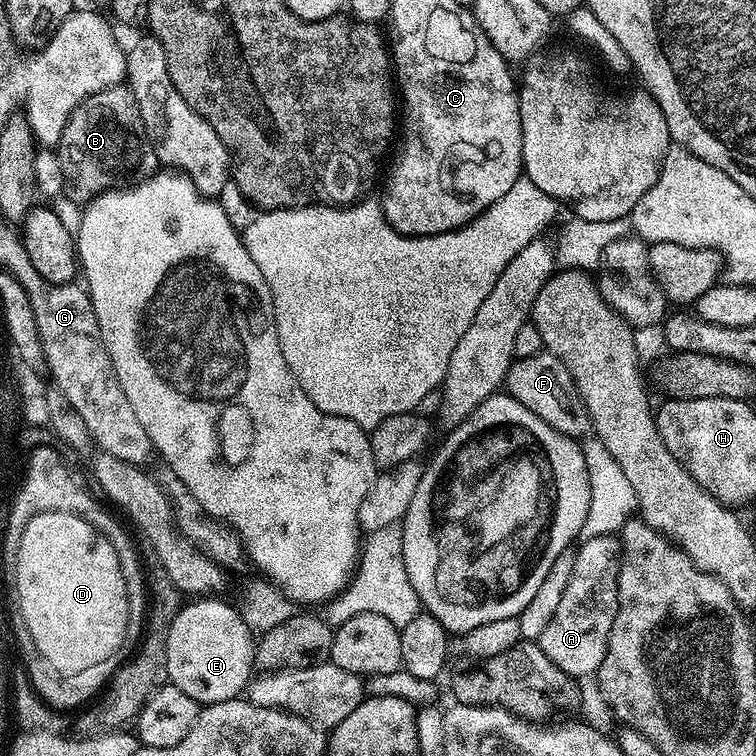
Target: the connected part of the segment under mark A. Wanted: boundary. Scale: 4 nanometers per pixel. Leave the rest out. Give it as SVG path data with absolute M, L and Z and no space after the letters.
M597 534L594 538L583 541L575 549L574 574L570 574L570 582L566 582L566 590L562 590L562 599L554 618L550 618L550 626L542 630L539 646L547 658L554 662L568 676L581 678L591 677L602 666L602 658L608 649L610 630L614 626L614 618L618 614L618 574L620 573L620 541L615 535Z

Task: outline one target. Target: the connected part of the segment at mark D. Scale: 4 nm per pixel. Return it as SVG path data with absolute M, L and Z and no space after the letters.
M40 512L26 526L22 534L22 542L18 546L18 558L14 562L14 577L16 579L16 599L19 601L20 614L24 620L26 630L33 639L34 646L41 655L62 670L75 670L87 664L96 664L96 660L104 660L112 648L116 648L116 640L126 640L126 626L128 625L128 595L120 569L120 559L116 553L116 545L107 536L96 531L92 525L85 522L81 516L66 514L65 512Z

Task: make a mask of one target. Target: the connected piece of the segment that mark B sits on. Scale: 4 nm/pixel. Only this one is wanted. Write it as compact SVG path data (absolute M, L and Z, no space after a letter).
M124 82L106 90L98 90L98 94L86 98L72 111L62 130L58 155L64 179L64 196L79 206L87 206L94 197L110 192L113 188L123 188L146 180L158 168L156 151L146 134L142 114L138 114L138 102L134 102L134 94Z

